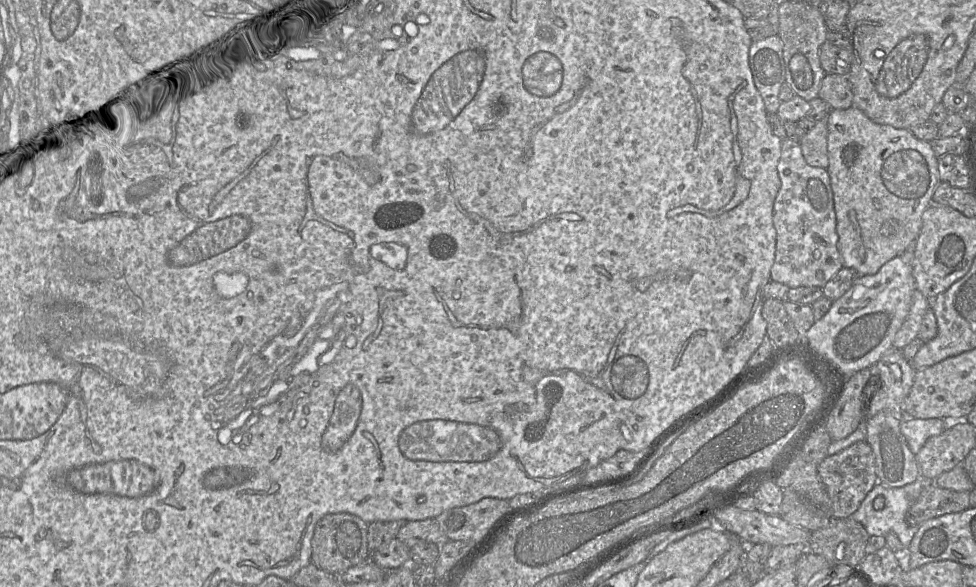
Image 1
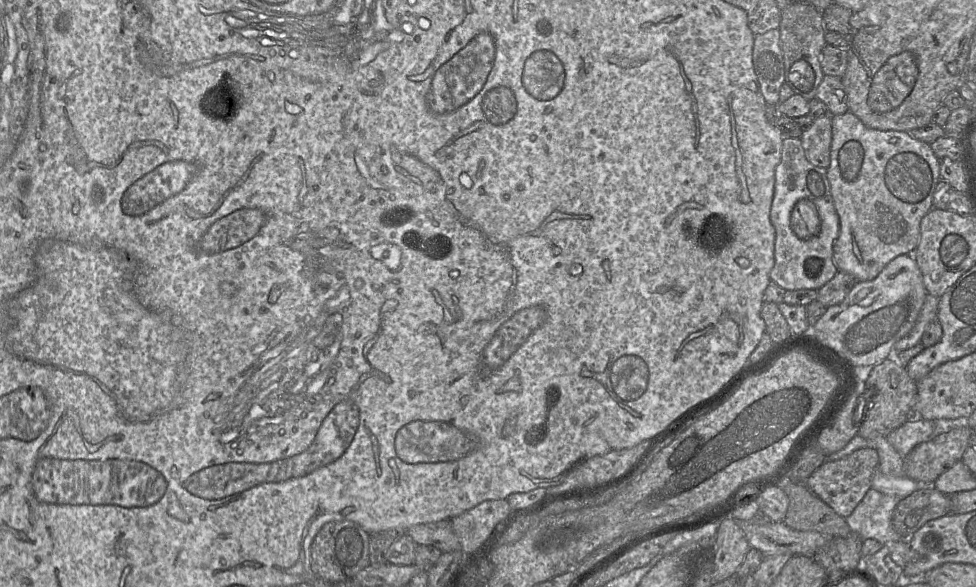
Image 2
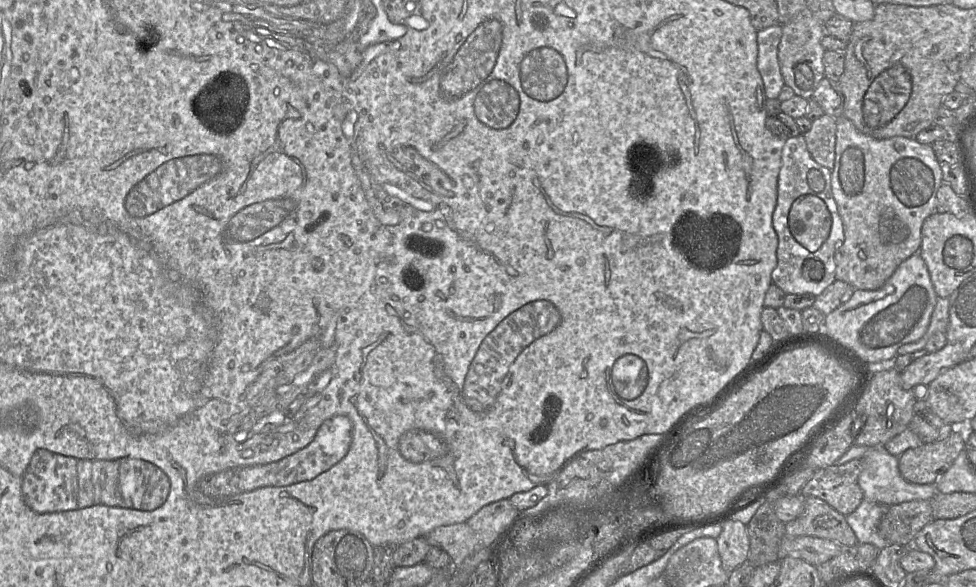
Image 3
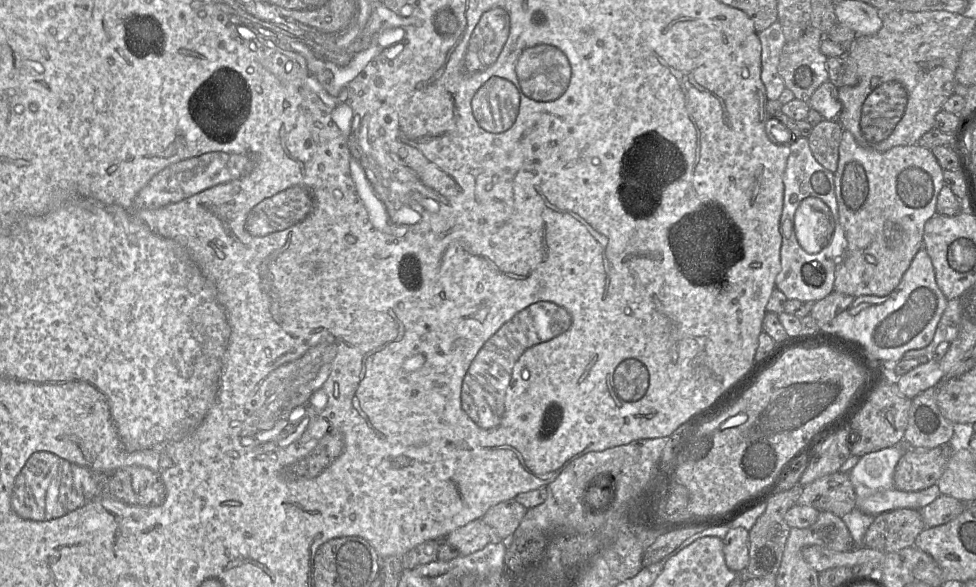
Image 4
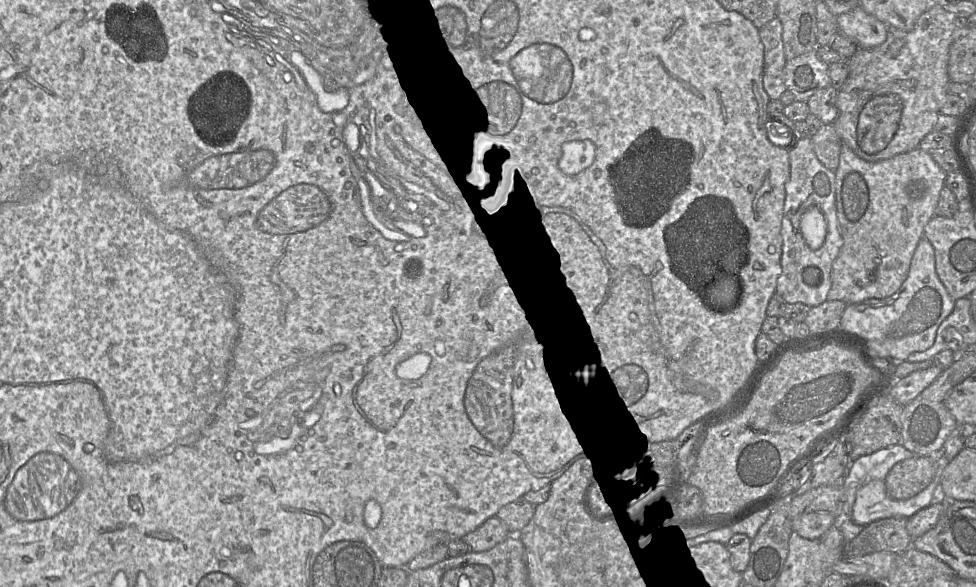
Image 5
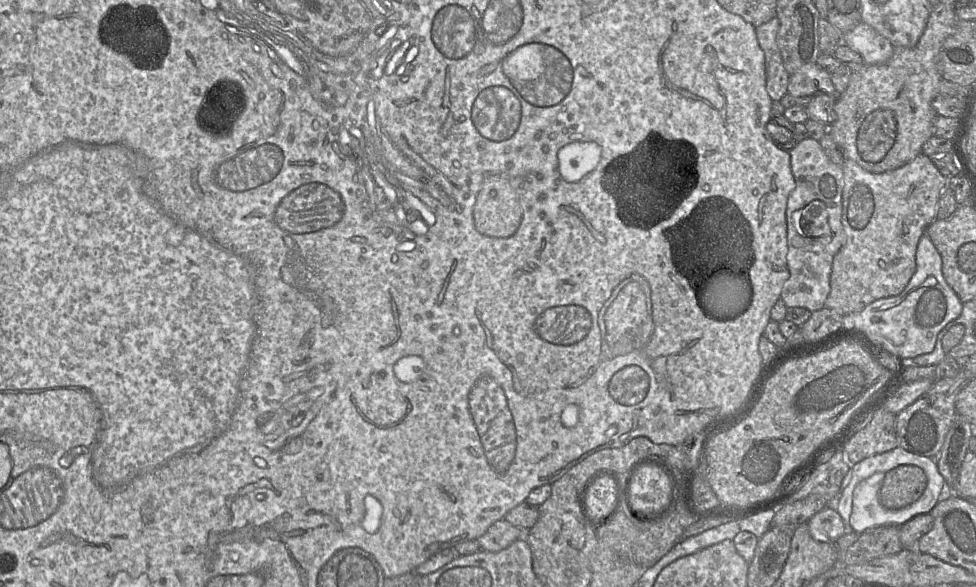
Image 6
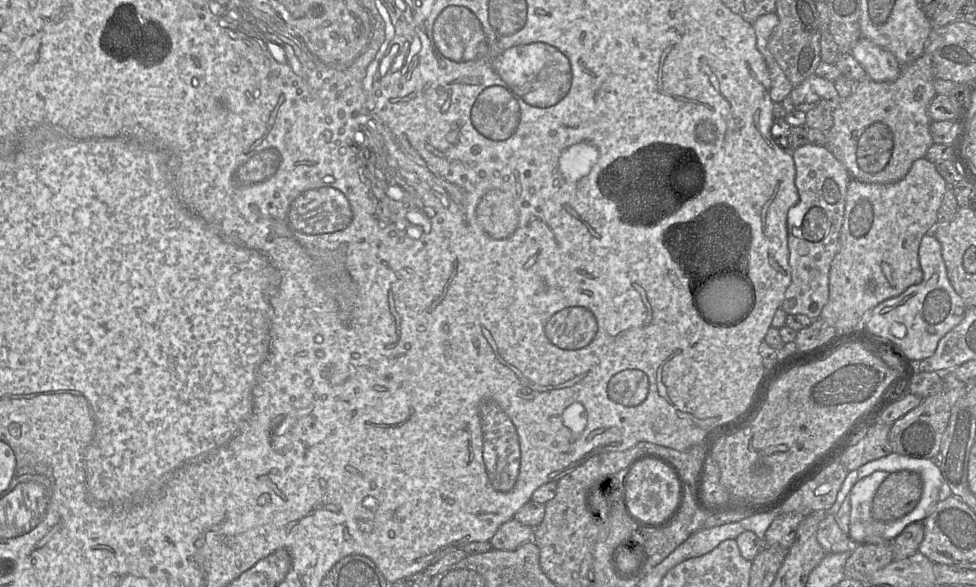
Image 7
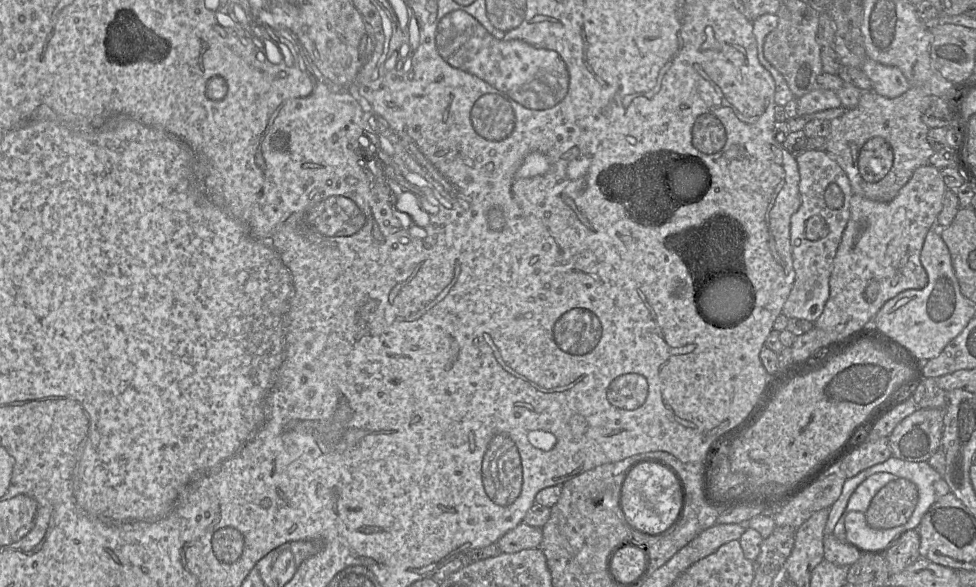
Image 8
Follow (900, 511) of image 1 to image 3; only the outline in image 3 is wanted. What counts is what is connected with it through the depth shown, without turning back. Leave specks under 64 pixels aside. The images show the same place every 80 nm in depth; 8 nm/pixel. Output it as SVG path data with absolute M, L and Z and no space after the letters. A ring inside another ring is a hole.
M863 499L846 521L856 535L858 544L870 543L879 550L888 546L887 540L878 533L878 524L890 506Z

